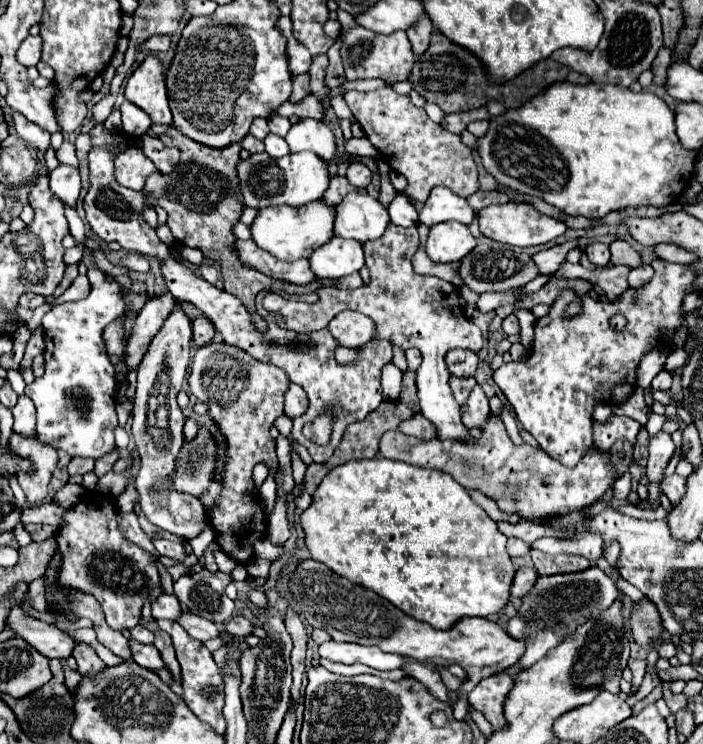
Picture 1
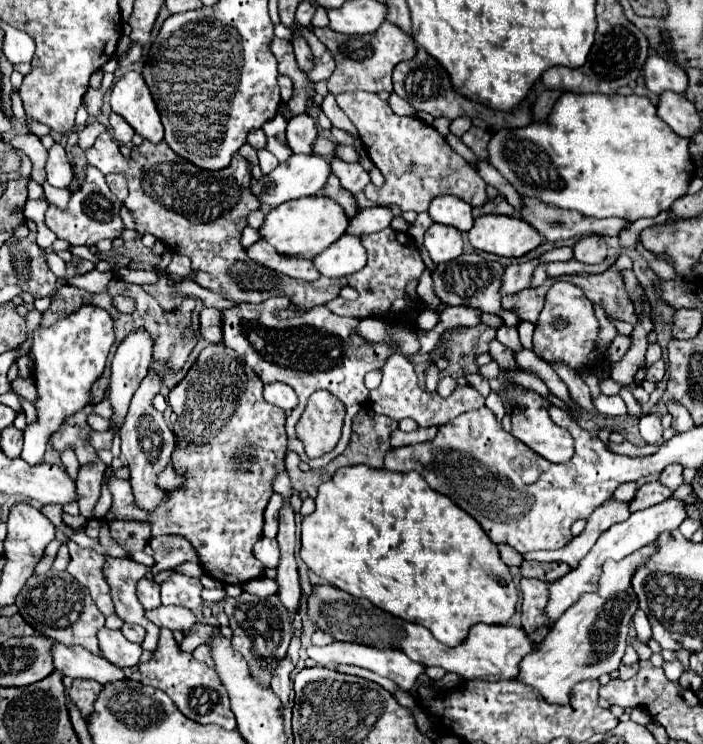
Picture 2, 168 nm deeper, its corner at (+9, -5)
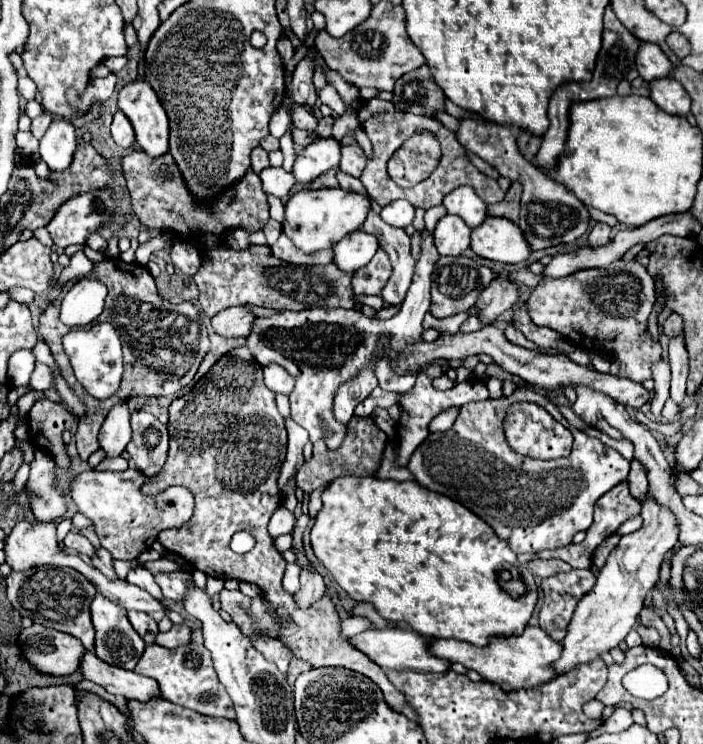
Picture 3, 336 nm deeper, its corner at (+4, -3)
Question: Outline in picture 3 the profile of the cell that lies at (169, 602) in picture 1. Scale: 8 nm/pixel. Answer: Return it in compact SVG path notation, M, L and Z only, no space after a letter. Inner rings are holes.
M138 566L138 568L130 570L130 574L126 576L126 580L128 580L128 582L132 582L132 584L136 584L136 586L140 586L140 588L142 588L142 590L146 590L148 594L152 594L154 598L162 600L162 592L160 592L160 588L158 588L158 584L156 584L154 576L152 576L146 568Z

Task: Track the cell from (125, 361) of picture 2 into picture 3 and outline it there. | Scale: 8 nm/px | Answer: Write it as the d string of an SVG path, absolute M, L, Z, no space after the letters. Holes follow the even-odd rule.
M118 402L108 412L102 428L100 428L100 446L104 448L106 456L114 458L120 456L130 442L132 426L130 426L130 408L128 402Z

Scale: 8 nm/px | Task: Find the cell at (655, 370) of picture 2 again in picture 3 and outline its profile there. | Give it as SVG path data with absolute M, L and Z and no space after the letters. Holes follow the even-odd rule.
M616 260L608 268L594 268L594 270L578 270L566 278L542 278L542 282L534 288L534 292L528 298L528 314L536 326L546 326L556 330L558 334L570 338L578 348L584 348L588 352L600 350L608 356L616 356L620 362L620 376L630 378L634 382L644 382L652 378L652 364L654 360L662 360L662 346L646 334L648 328L648 316L652 312L652 306L656 302L654 294L654 280L646 272L640 262L622 262Z

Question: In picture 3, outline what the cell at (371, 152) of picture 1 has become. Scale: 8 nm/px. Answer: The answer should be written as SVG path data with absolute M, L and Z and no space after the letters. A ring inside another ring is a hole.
M294 128L294 130L292 130L292 136L294 136L294 144L296 144L296 146L300 146L300 148L304 148L304 146L312 144L312 142L318 138L318 134L316 134L316 132L304 132L304 130L298 130L298 128Z

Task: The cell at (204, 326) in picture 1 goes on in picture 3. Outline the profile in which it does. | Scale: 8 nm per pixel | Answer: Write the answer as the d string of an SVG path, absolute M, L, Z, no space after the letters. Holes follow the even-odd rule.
M234 306L212 316L210 324L216 334L224 338L238 338L238 336L248 336L252 320L254 316L244 306Z

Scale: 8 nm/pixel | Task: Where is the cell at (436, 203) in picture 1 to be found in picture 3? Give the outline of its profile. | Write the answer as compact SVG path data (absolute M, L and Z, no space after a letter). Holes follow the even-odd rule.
M460 186L444 196L444 208L448 214L460 216L470 228L476 228L486 218L486 204L476 196L470 186Z

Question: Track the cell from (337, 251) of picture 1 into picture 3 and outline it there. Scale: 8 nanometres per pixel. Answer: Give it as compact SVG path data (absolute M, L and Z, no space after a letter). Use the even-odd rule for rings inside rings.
M356 230L334 246L334 264L338 264L342 272L356 272L372 260L376 250L378 240L362 230Z

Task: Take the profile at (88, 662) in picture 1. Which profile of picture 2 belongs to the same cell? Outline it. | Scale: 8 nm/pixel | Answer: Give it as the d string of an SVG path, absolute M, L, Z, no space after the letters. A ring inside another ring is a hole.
M81 680L81 682L73 682L71 690L69 690L69 700L73 706L79 708L83 720L89 720L91 712L93 712L93 704L101 692L101 684L97 682L89 682L89 680Z

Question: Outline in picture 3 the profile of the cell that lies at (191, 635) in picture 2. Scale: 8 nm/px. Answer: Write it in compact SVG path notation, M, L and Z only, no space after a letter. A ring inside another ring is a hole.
M186 624L172 626L170 632L164 632L164 634L158 632L158 636L156 636L156 644L164 646L164 648L186 646L186 644L190 644L190 640L192 640L192 630Z

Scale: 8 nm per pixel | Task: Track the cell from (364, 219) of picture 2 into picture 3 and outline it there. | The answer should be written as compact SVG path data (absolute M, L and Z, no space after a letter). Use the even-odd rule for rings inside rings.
M394 200L390 202L388 206L382 208L380 212L382 220L390 226L398 226L398 228L404 228L412 222L414 218L414 206L408 202L408 200Z

